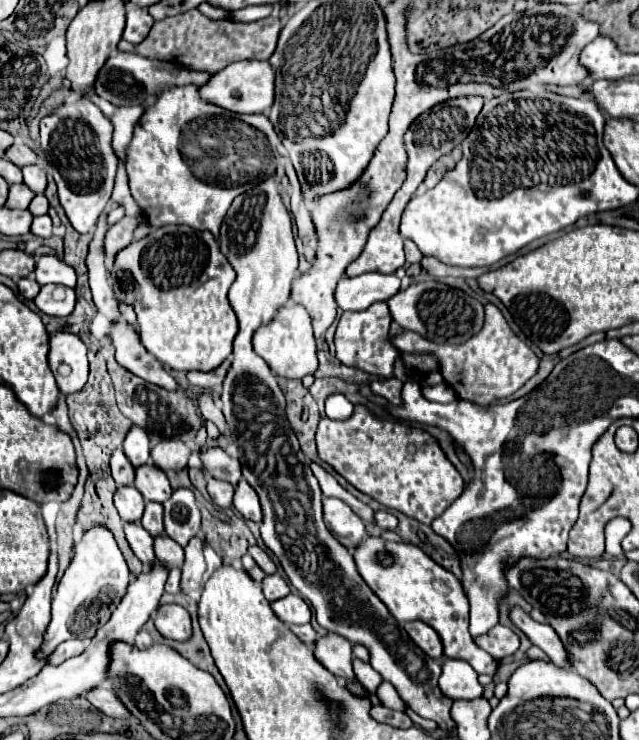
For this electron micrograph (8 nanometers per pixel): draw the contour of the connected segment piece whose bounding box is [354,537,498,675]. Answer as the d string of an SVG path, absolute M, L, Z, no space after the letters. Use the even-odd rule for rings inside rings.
M368 537L364 545L358 545L354 553L354 561L358 565L358 571L362 579L370 585L370 589L386 603L390 613L396 617L396 621L402 625L412 619L420 619L428 625L432 625L442 639L444 645L444 655L452 659L462 659L470 663L476 673L488 673L494 675L498 669L498 661L482 651L472 635L468 633L468 601L462 585L458 579L442 569L438 563L434 563L422 549L410 543L392 543L384 541L380 537ZM432 579L444 581L448 587L448 593L440 593L434 589Z

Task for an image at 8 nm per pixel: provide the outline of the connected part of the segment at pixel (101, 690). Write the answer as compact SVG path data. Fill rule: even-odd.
M100 685L100 687L96 687L96 689L88 689L88 691L84 693L84 697L86 697L98 711L102 711L102 713L106 713L106 715L110 715L110 717L130 717L130 713L122 709L122 705L120 705L118 697L114 695L114 691L108 689L108 687L102 687L102 685Z

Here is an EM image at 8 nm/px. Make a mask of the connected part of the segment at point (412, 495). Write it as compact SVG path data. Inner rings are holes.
M356 405L352 416L346 421L334 421L334 419L322 417L318 423L318 431L316 431L316 443L318 443L320 461L332 465L336 473L340 473L350 485L370 495L372 499L380 501L382 505L398 509L404 515L418 519L420 523L432 523L464 491L464 481L460 473L446 459L438 441L430 433L426 433L424 429L410 427L410 425L396 425L394 421L380 419L364 405Z

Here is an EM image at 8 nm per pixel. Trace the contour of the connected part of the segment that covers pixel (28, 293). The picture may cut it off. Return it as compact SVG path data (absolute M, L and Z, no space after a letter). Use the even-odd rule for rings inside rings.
M24 277L24 279L18 281L18 291L20 291L22 297L34 299L38 295L38 291L40 291L40 285L36 283L34 277Z

